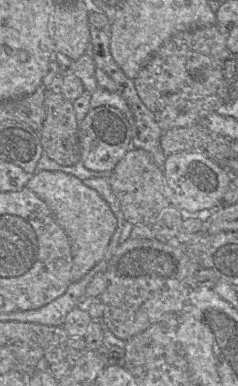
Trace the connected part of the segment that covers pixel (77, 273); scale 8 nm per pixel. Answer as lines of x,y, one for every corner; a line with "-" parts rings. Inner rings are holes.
59,171
34,173
26,188
47,205
55,221
66,234
72,256
70,283
79,281
102,258
116,229
116,218
100,195
78,178

